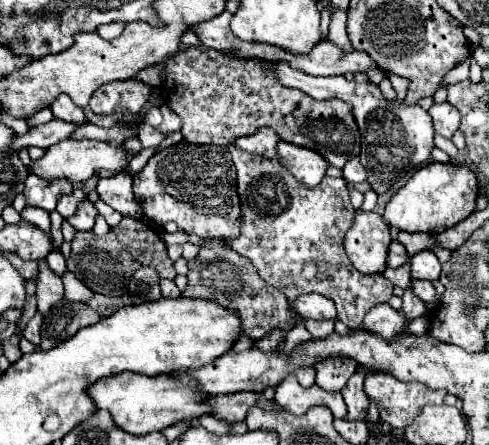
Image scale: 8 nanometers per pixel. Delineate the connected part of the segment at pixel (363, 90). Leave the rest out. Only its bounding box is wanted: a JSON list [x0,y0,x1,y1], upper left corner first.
[270,62,434,194]

